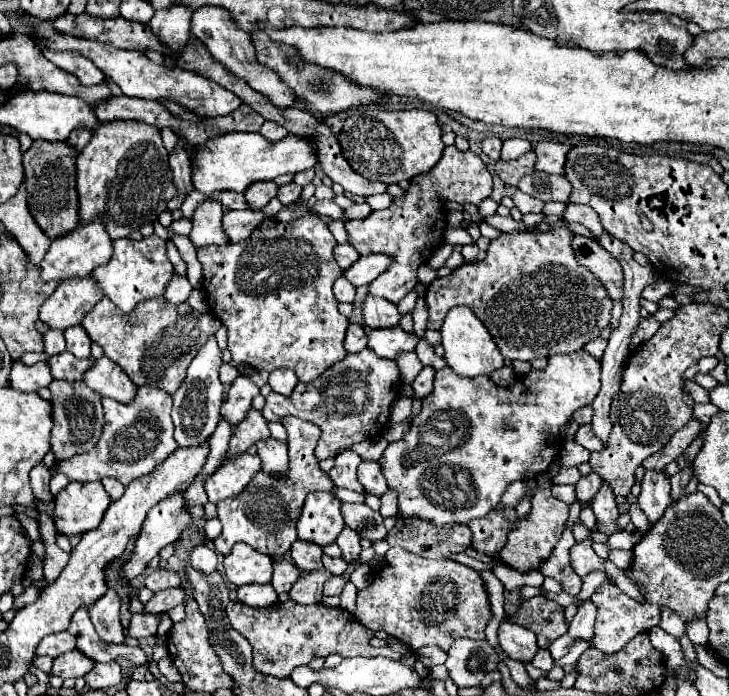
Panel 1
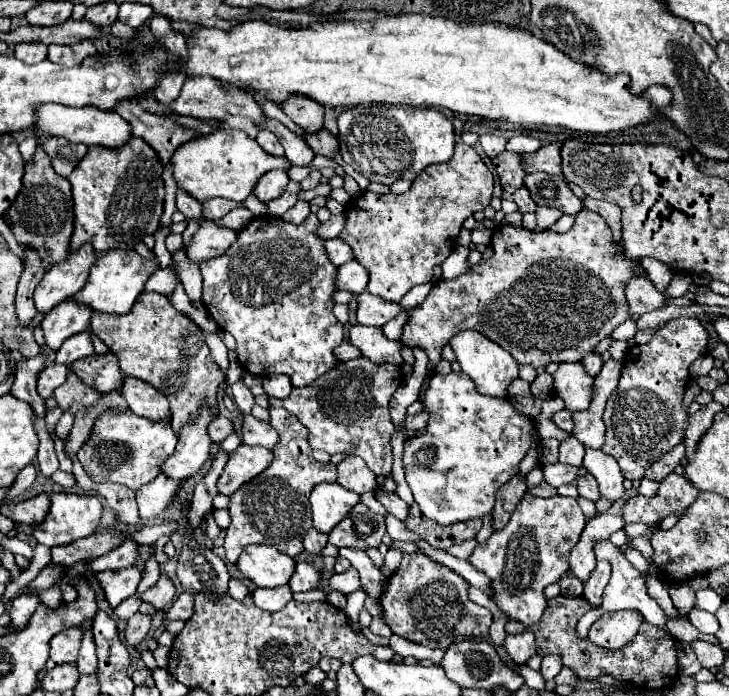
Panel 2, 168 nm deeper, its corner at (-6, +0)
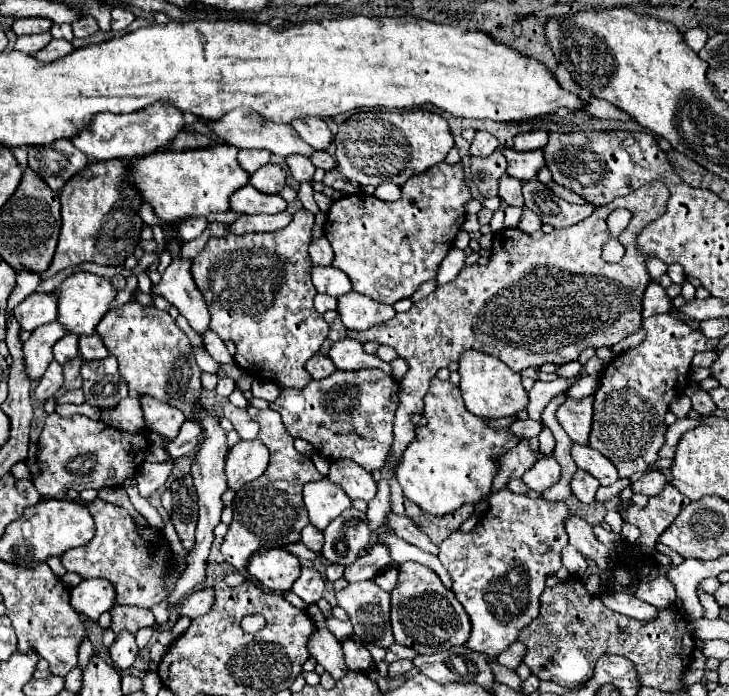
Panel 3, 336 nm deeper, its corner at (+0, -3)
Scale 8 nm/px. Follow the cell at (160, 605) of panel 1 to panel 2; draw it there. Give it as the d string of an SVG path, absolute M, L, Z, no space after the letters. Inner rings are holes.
M134 614L130 620L128 620L128 626L126 626L126 642L130 646L140 646L148 634L152 626L152 618L150 616L144 616L144 614Z

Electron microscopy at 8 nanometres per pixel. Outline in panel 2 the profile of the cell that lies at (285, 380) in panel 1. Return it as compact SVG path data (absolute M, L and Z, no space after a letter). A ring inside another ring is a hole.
M284 374L264 376L262 386L264 386L264 392L274 398L286 398L292 392L292 384L288 382L288 378L284 378Z

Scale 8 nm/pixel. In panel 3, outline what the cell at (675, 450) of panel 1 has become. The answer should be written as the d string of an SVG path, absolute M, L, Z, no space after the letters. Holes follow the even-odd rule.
M652 469L642 479L634 481L632 489L634 489L634 493L644 493L644 495L652 497L652 495L658 495L664 485L666 485L666 477L662 475L662 471L660 469Z

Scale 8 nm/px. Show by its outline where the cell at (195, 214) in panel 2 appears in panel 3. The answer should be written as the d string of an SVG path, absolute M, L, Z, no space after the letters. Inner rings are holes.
M186 217L178 223L178 235L182 241L192 241L202 235L208 221L204 217Z

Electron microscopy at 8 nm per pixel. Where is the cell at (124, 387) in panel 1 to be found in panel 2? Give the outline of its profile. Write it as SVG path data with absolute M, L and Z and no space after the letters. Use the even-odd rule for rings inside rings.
M126 376L126 382L120 388L120 392L128 398L128 406L134 414L144 416L154 422L170 422L172 420L168 400L154 386L148 386L148 382L140 382L136 378L132 380Z

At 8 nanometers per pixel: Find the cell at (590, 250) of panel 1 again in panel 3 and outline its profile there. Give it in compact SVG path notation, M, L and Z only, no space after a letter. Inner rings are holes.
M650 283L644 291L642 297L642 317L652 317L652 315L660 315L660 313L668 313L670 311L672 301L668 299L666 291L658 285L658 283Z

